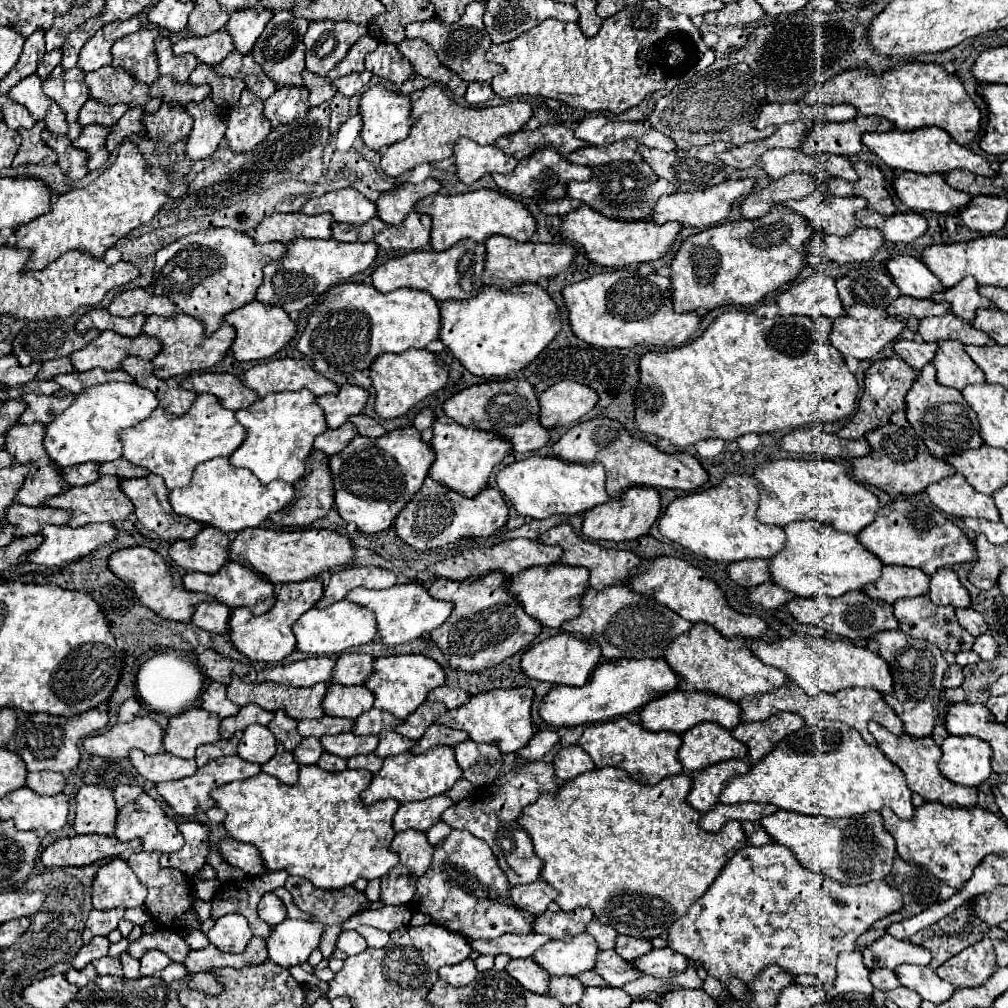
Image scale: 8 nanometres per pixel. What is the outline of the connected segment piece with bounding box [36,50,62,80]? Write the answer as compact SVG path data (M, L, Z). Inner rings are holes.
M60 50L46 52L44 58L38 62L38 70L36 70L36 74L40 76L40 80L46 80L50 76L50 72L60 64L60 60L62 60L62 52Z

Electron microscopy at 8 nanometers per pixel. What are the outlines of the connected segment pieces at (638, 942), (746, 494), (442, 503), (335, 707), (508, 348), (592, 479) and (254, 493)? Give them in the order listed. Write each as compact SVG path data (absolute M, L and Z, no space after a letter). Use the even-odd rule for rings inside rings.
M618 936L616 938L616 952L624 958L624 960L636 960L636 956L644 956L646 952L652 950L650 940L642 940L642 938L632 938L632 936Z
M730 474L718 486L676 498L660 520L664 538L682 544L698 556L714 562L738 562L752 558L772 558L786 546L786 534L780 526L758 522L758 480L752 476Z
M426 478L418 494L398 514L396 534L416 550L434 550L458 542L460 538L486 538L500 530L508 520L508 506L496 488L484 488L478 496L466 498L458 492Z
M330 684L322 706L330 716L358 718L362 712L374 706L374 694L366 686Z
M520 284L508 290L484 286L478 296L470 300L440 302L440 312L440 340L468 372L482 378L504 378L526 368L562 328L560 308L538 284Z
M530 456L506 466L496 476L498 488L514 504L516 512L526 518L548 518L552 514L584 514L598 504L606 504L606 476L602 464L570 464L560 458Z
M214 458L210 462L198 464L190 486L170 492L170 504L176 514L188 516L192 520L212 524L222 532L242 532L244 528L260 526L268 514L282 510L294 498L296 488L286 482L260 484L260 480L244 468L234 468L228 458Z

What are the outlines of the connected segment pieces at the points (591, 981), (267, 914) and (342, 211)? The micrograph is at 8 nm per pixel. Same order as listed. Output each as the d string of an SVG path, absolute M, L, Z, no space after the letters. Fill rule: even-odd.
M588 970L588 972L578 974L578 980L580 980L582 984L586 984L586 986L608 986L608 984L602 980L602 976L598 978L598 974L596 974L594 970Z
M266 894L262 896L262 900L258 902L258 916L270 924L270 926L276 926L280 924L282 920L286 920L286 906L282 904L282 900L276 896L276 894Z
M342 188L328 192L320 198L312 198L300 210L302 214L322 214L330 212L334 222L368 222L376 216L376 204L354 188Z

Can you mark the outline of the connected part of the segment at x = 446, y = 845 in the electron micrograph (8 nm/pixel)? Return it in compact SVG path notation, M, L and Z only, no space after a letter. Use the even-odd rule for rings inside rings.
M452 830L448 838L436 844L436 852L432 856L432 864L428 872L418 880L416 896L412 898L412 908L428 914L434 924L448 928L450 932L462 934L468 940L494 940L502 934L532 934L534 932L534 916L530 912L522 912L522 908L514 908L510 904L510 888L512 884L502 876L498 868L498 860L490 852L490 846L484 840L478 840L466 830Z

